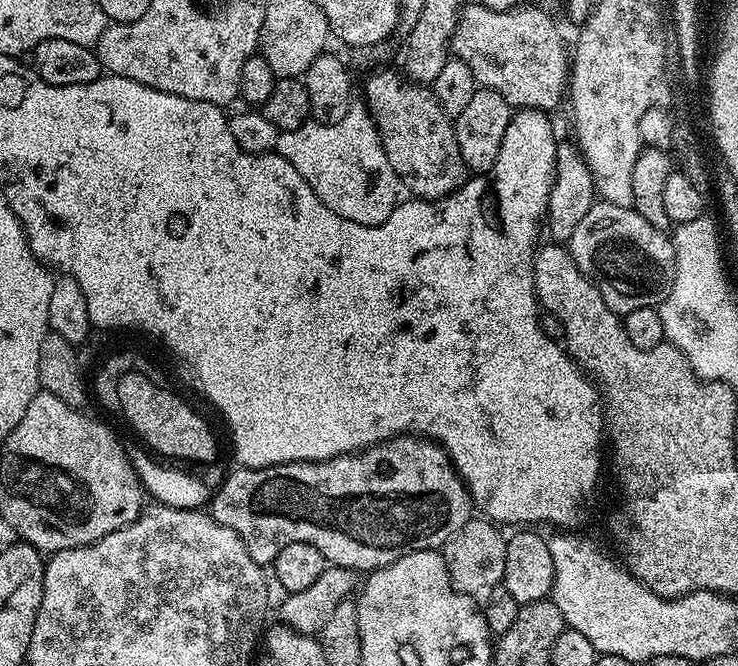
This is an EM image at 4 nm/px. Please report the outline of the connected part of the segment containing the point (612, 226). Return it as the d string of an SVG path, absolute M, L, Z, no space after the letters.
M593 204L574 229L570 251L578 270L602 294L609 310L617 314L659 306L674 282L675 247L671 235L650 226L632 207Z

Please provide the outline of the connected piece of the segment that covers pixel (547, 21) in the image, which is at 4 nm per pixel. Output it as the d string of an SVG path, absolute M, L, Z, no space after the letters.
M472 2L465 3L464 7L460 11L459 24L452 34L450 43L450 52L453 57L461 60L470 68L473 72L473 78L476 80L477 85L481 88L492 88L498 94L502 94L502 98L506 98L506 102L512 105L513 109L519 110L522 108L533 108L539 112L548 114L551 113L551 108L556 108L560 104L560 99L565 99L566 93L570 88L570 52L569 49L564 49L564 40L560 37L560 32L556 29L556 24L543 12L540 8L535 8L534 5L528 4L523 6L517 6L510 10L490 10L484 3Z

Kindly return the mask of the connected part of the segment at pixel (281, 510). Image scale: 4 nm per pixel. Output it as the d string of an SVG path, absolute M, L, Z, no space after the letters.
M415 434L394 436L390 440L382 440L378 444L373 444L370 448L350 452L346 456L335 456L329 460L295 460L285 464L275 464L269 468L240 466L237 469L237 472L232 472L225 478L224 485L220 489L215 489L210 500L210 515L218 522L222 522L222 526L230 526L230 530L234 530L238 538L242 538L250 558L254 558L254 562L258 562L261 566L271 565L282 550L282 546L290 546L290 542L306 542L314 546L314 550L323 554L329 565L350 568L356 574L367 574L378 568L384 568L387 564L393 564L395 560L411 552L427 548L439 549L466 521L473 519L474 516L472 496L468 493L468 487L465 486L462 477L456 473L456 467L452 464L452 459L447 452L436 441Z

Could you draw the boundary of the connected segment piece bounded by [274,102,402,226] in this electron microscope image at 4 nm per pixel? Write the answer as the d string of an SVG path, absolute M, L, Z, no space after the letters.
M353 103L342 122L309 122L298 130L281 132L274 152L286 158L286 162L306 178L310 190L314 190L334 214L342 214L342 218L350 222L378 226L386 222L396 208L396 195L402 192L402 185L394 174L394 166L390 166L390 158L386 158L376 123L363 103Z

